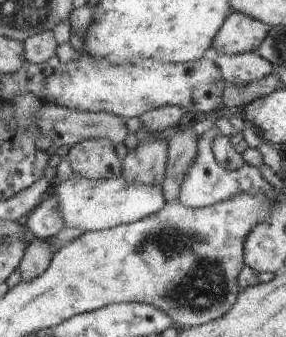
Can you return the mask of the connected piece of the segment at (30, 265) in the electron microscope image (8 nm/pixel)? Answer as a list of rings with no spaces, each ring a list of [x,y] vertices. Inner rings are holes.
[[[34,238],[23,251],[21,261],[16,267],[20,275],[19,283],[33,281],[35,277],[41,277],[41,273],[48,268],[52,261],[53,249],[49,247],[48,239]]]

